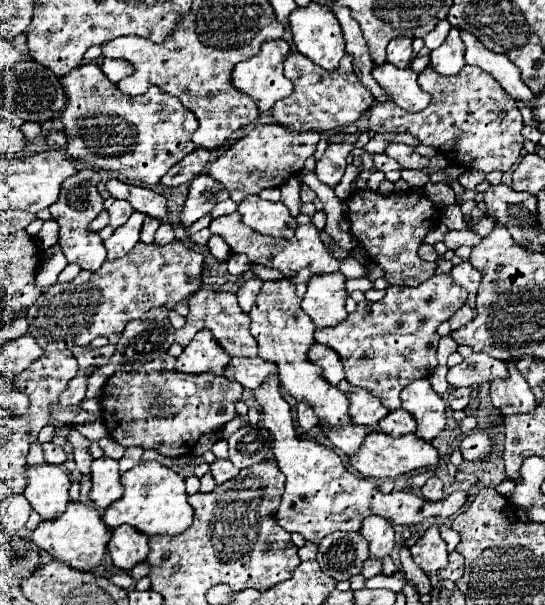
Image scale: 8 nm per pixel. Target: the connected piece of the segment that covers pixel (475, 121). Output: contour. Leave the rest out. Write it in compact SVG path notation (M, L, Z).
M430 65L418 73L418 85L430 95L426 109L410 113L400 109L394 101L374 103L370 113L370 129L374 133L410 133L422 145L430 145L440 151L450 165L462 169L476 169L482 173L510 171L522 155L522 115L516 103L504 93L504 89L480 67L464 65L458 75L444 77Z

